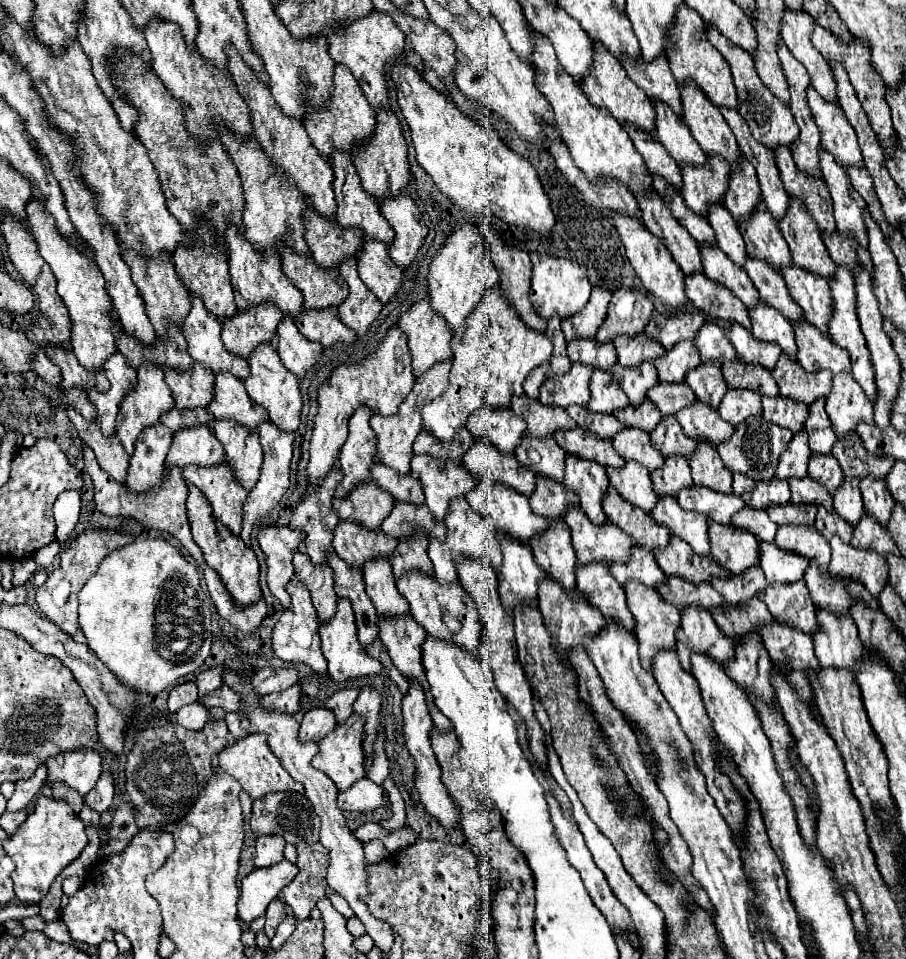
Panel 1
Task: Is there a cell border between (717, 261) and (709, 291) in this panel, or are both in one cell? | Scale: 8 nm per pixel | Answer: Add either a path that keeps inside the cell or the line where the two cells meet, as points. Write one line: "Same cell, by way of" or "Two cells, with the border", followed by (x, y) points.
Two cells, with the border (703, 272), (708, 279), (726, 286), (726, 289), (729, 289), (738, 297), (749, 310)

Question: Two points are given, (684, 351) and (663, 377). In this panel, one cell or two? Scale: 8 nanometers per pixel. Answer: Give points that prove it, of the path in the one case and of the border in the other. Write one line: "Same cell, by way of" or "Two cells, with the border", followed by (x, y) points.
Same cell, by way of (664, 366)

